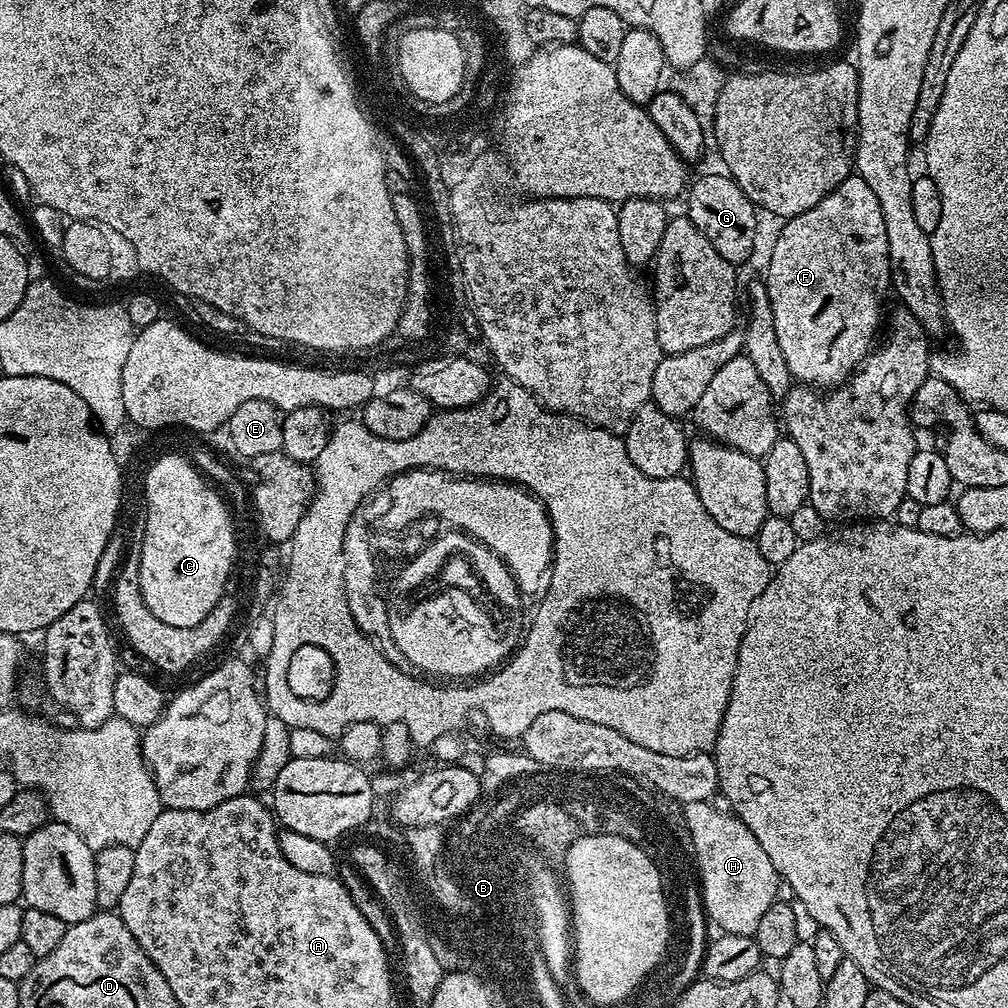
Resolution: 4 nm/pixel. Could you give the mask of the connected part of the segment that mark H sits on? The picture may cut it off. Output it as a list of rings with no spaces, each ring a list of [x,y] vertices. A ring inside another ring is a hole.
[[[700,801],[689,805],[686,821],[688,823],[690,838],[695,852],[695,867],[698,869],[698,881],[700,894],[703,897],[703,911],[706,916],[717,924],[721,933],[742,934],[743,936],[755,936],[758,930],[758,922],[762,914],[770,910],[770,906],[777,903],[776,896],[782,889],[780,875],[774,870],[774,862],[766,855],[766,850],[758,846],[758,838],[750,834],[750,830],[731,811],[723,807],[715,808],[715,803]]]

